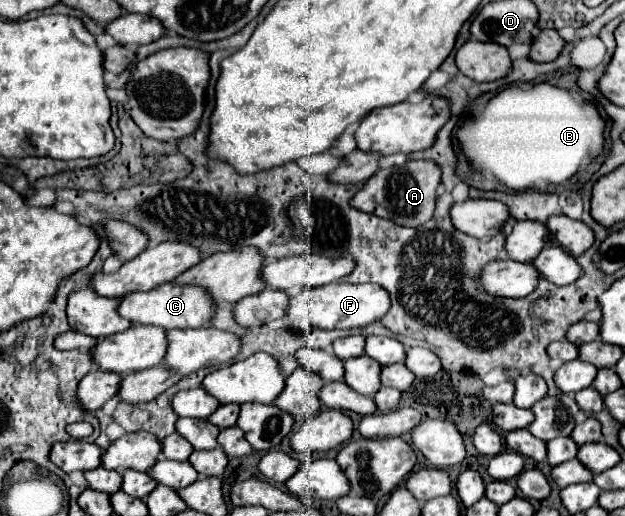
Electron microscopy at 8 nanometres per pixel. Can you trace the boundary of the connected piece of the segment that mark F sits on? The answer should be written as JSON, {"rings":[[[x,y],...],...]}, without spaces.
{"rings":[[[331,282],[319,288],[305,288],[297,296],[289,298],[285,328],[295,332],[305,332],[307,326],[333,330],[333,328],[363,328],[379,320],[391,306],[389,294],[377,284],[349,284],[349,282]]]}

